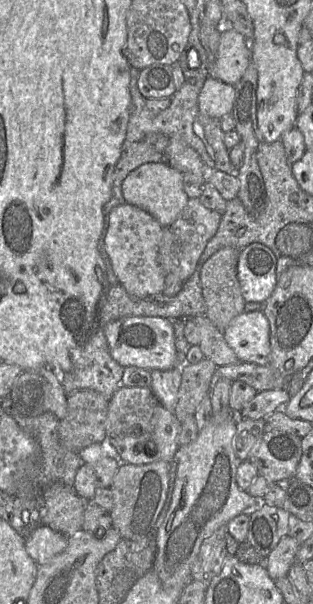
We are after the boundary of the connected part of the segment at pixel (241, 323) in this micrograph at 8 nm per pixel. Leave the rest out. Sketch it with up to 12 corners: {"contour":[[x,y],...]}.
{"contour":[[263,311],[238,315],[223,336],[240,362],[270,363]]}

